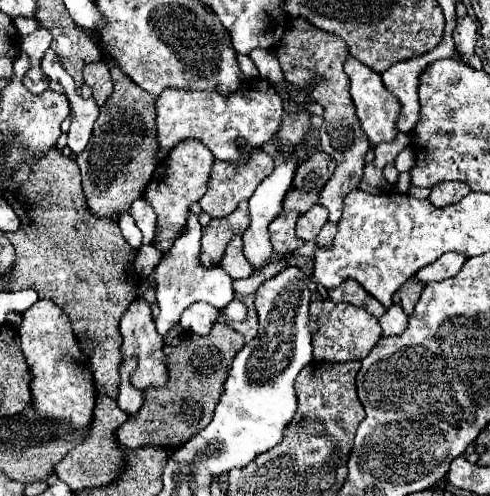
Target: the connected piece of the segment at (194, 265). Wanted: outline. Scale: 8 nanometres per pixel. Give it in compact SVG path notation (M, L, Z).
M190 211L188 219L186 219L188 231L170 247L170 251L166 251L166 255L162 255L160 263L154 269L154 281L156 281L156 299L158 299L158 307L160 307L160 315L156 319L156 329L158 333L164 337L172 327L178 325L180 321L180 313L196 303L196 301L204 301L210 303L212 307L224 309L224 303L230 303L234 299L234 289L232 289L232 277L222 269L222 267L214 267L214 269L206 269L198 263L198 255L200 255L200 237L202 237L202 225L198 223L198 217Z

